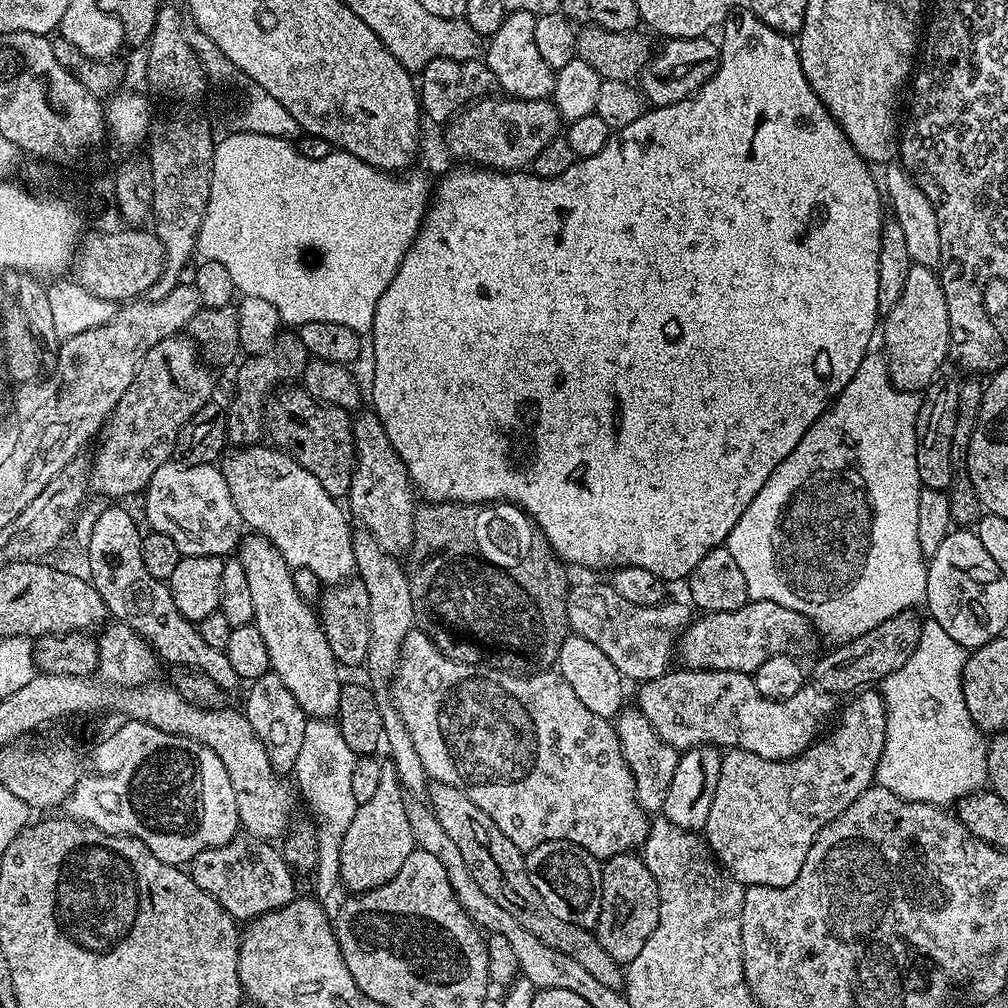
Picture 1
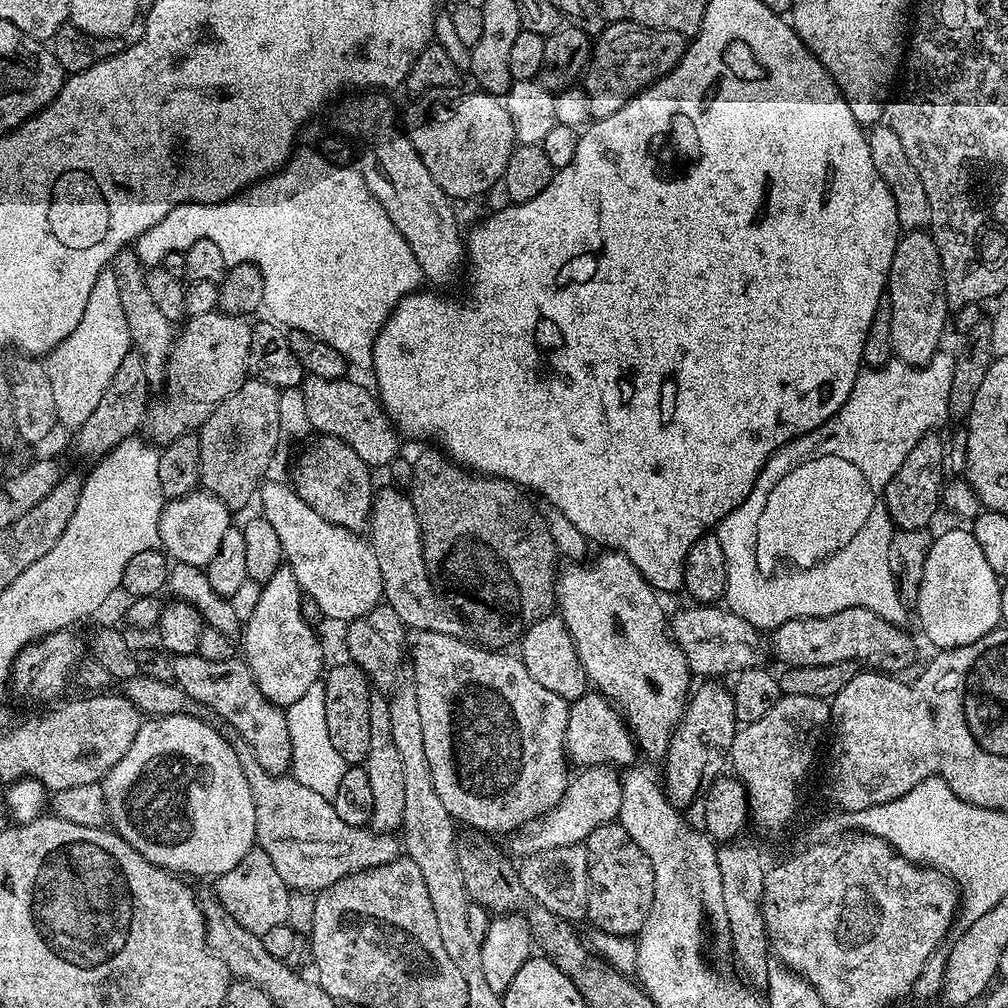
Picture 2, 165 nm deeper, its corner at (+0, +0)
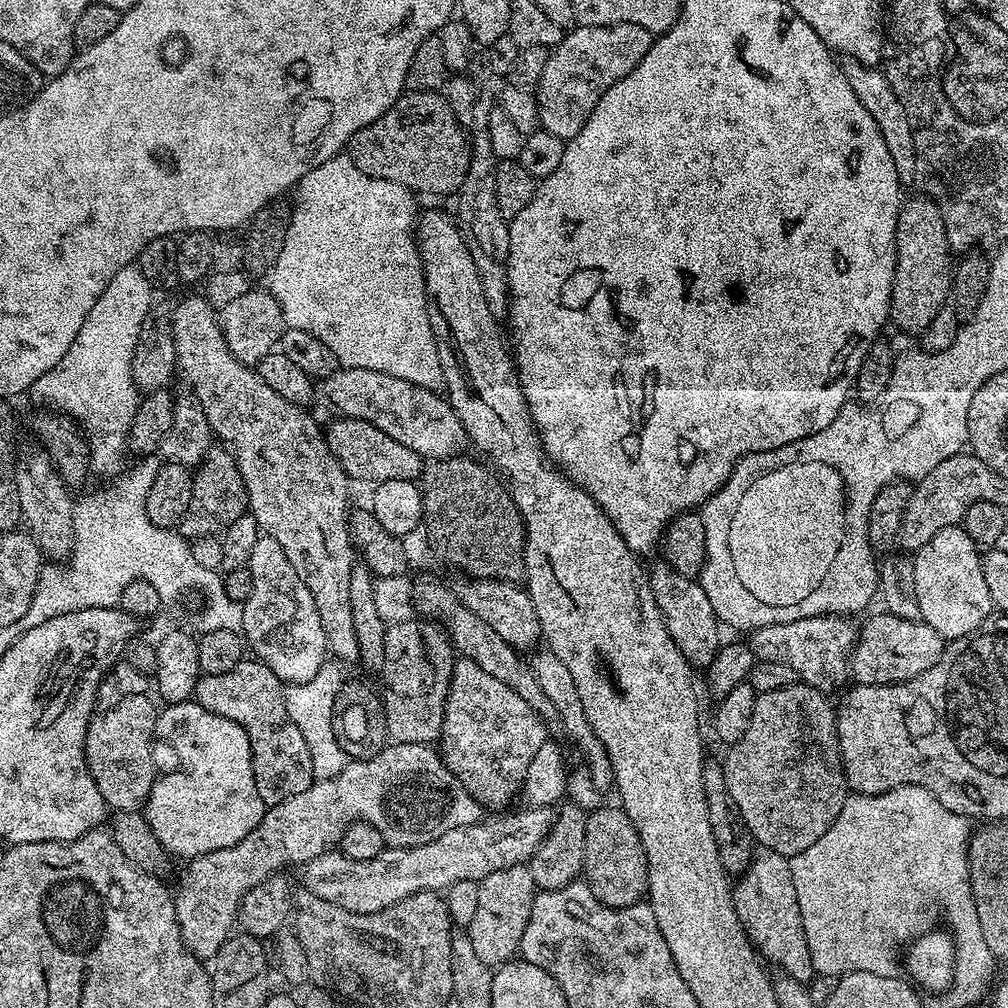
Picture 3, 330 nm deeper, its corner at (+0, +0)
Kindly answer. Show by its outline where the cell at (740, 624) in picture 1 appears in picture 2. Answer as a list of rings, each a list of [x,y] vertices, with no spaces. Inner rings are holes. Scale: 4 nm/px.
[[[854,606],[850,610],[838,610],[834,614],[807,616],[782,622],[782,626],[771,629],[770,652],[771,655],[773,652],[784,666],[829,666],[836,662],[850,662],[885,674],[904,674],[916,660],[916,644],[904,631],[901,625],[886,622],[886,618],[874,614],[874,610]]]

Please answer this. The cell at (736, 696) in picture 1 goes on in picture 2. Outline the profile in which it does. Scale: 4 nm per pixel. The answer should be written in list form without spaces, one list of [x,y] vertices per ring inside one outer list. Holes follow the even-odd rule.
[[[589,690],[568,706],[568,721],[564,731],[564,750],[567,759],[581,769],[593,768],[595,764],[621,766],[628,764],[638,749],[633,741],[623,716],[616,711],[616,705],[595,690]]]

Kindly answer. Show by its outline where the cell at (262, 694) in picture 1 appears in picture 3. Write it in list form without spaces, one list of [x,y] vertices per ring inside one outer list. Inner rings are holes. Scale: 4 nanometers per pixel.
[[[263,534],[258,542],[254,542],[247,570],[253,585],[250,596],[242,604],[242,635],[251,655],[270,666],[285,685],[310,682],[326,662],[330,647],[326,630],[322,630],[322,618],[318,618],[318,606],[314,606],[314,598],[310,598],[310,590],[306,590],[306,582],[302,582],[302,578],[298,578],[298,570],[290,566],[286,550],[282,550],[274,538]]]

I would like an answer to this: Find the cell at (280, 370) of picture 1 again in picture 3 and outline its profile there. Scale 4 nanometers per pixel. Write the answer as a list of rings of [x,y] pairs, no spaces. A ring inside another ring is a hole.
[[[212,446],[201,463],[194,468],[190,506],[180,519],[179,533],[189,542],[195,542],[207,536],[219,537],[237,518],[242,518],[247,512],[248,495],[236,460],[227,447]]]

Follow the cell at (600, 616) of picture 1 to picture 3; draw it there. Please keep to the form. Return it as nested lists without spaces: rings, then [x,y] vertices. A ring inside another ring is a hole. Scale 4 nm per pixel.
[[[848,616],[798,618],[798,622],[762,626],[751,633],[746,642],[757,660],[790,666],[799,679],[812,688],[825,694],[839,693],[850,680],[850,661],[858,635],[857,625],[850,621]]]

